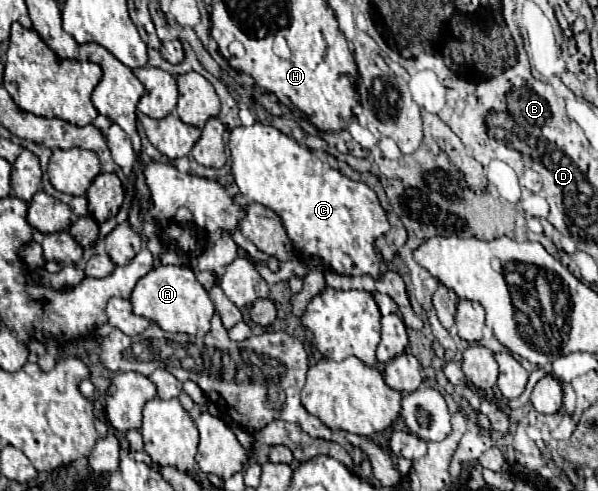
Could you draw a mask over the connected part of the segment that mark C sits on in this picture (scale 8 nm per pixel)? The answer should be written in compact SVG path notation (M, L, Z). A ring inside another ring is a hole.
M255 122L253 126L233 128L229 138L229 150L233 160L233 178L241 194L251 202L275 210L283 218L287 236L293 242L293 248L301 254L299 258L319 256L321 262L335 272L349 276L369 274L373 278L379 278L379 258L375 252L375 240L389 230L389 222L375 192L365 182L355 182L343 176L339 170L329 168L309 148L299 146L293 138L261 122Z

